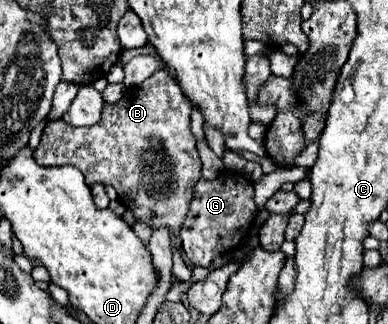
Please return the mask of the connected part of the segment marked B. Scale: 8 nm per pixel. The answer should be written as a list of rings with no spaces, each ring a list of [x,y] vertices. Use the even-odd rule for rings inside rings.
[[[157,70],[143,84],[135,88],[127,88],[119,102],[105,104],[101,120],[93,126],[75,127],[67,124],[65,120],[49,122],[43,130],[39,146],[33,152],[33,158],[41,166],[63,166],[63,164],[77,166],[83,172],[85,182],[89,186],[97,182],[111,184],[117,190],[119,198],[125,202],[125,206],[135,214],[135,220],[145,222],[153,230],[169,228],[171,252],[173,252],[173,276],[177,280],[191,278],[191,270],[183,262],[183,254],[177,248],[177,240],[179,240],[179,228],[183,226],[183,220],[189,212],[189,204],[193,196],[191,190],[201,178],[201,158],[199,158],[199,152],[195,148],[195,138],[189,128],[189,122],[191,122],[189,116],[191,116],[191,102],[185,98],[175,78],[169,76],[167,70]]]

